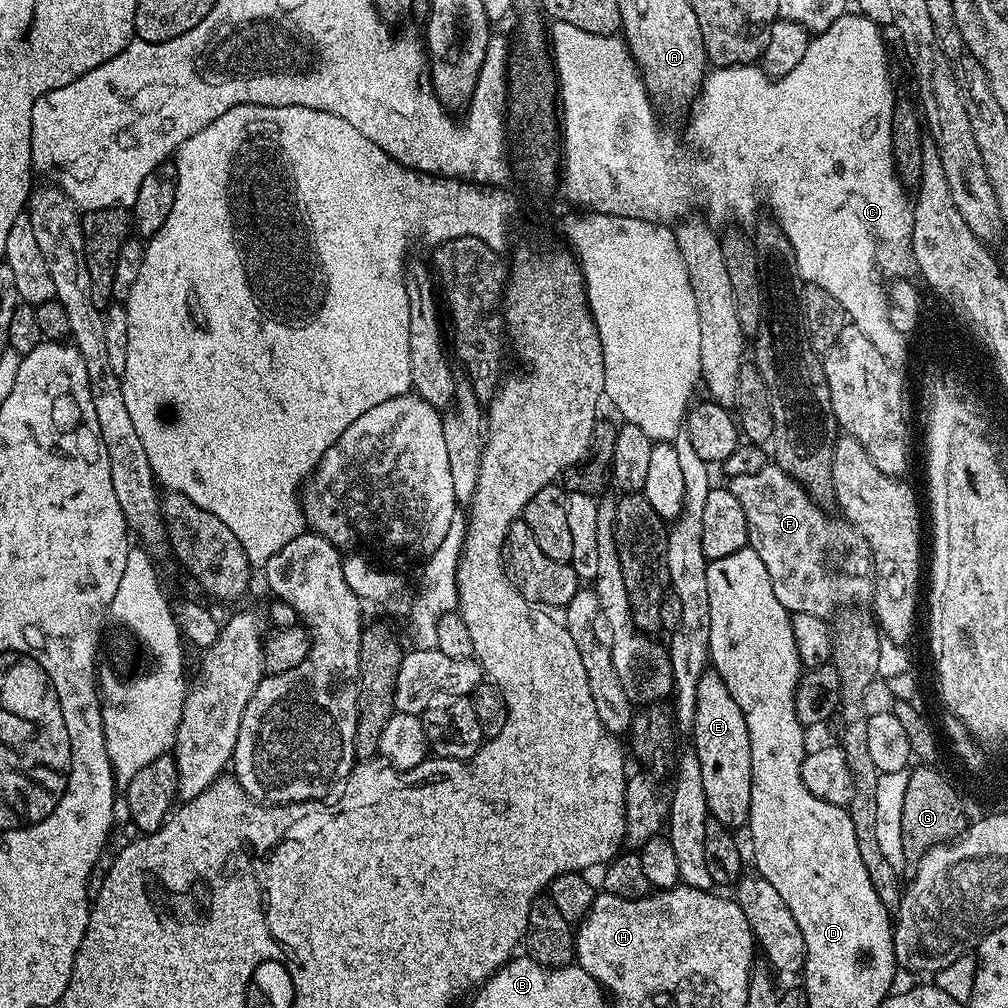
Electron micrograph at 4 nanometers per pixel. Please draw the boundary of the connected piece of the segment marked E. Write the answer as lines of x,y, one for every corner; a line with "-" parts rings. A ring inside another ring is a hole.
714,671
702,674
698,682
698,702
690,729
691,747
702,766
702,787
706,789
708,815
733,830
743,829
750,814
750,734
738,702
726,690
726,682

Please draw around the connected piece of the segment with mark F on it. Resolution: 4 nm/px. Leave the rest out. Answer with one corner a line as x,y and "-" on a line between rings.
772,462
765,463
758,474
731,477
726,487
734,494
734,498
738,498
746,514
749,545
758,554
758,558
762,558
766,574
770,574
770,586
774,586
778,602
782,602
789,614
797,612
832,618
841,610
860,606
856,604
867,605
871,601
874,591
872,551
866,538
862,538
860,531
849,520
823,512
820,509
823,507
808,495
798,481
790,479

